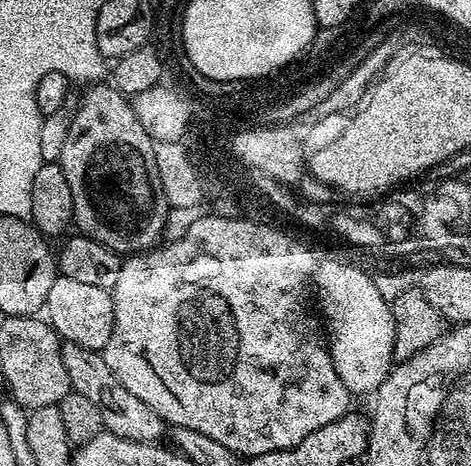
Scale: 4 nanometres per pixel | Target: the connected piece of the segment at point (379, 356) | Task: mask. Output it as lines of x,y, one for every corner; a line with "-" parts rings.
321,260
318,265
318,285
319,281
325,293
324,309
336,316
329,319
328,325
332,328
330,352
334,367
338,371
338,379
342,379
342,383
346,383
349,394
375,394
379,385
387,379
394,364
392,356
394,351
394,315
391,304
378,293
378,287
375,286
376,278
372,273
363,273
358,266
347,265
344,261

